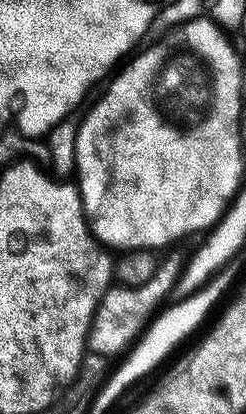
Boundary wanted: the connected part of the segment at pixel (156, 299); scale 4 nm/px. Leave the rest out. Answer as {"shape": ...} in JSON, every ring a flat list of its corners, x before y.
{"shape":[[170,251,170,256,160,257,155,274,143,286,126,288,124,286,110,286,105,292,105,297,93,315,89,327,87,348,94,356,112,358,120,357,133,348,135,341,149,327,149,323,157,316,159,309,170,299,170,292,185,268,186,253]]}

